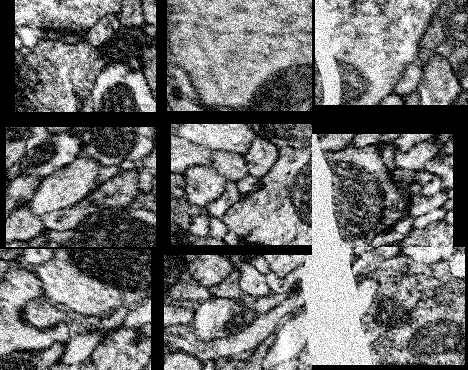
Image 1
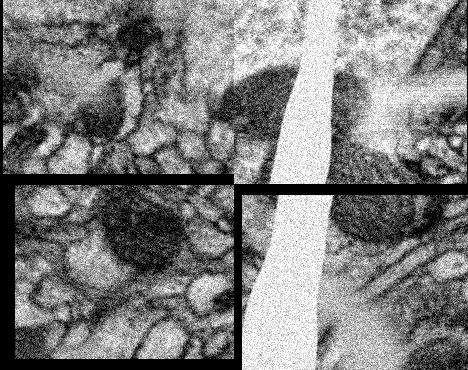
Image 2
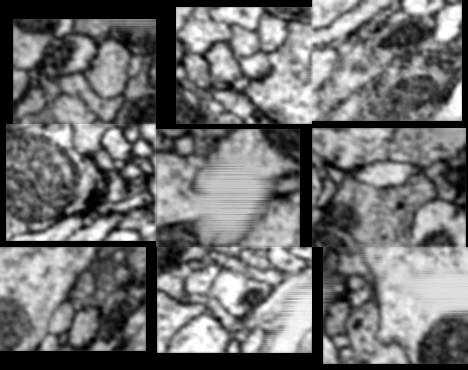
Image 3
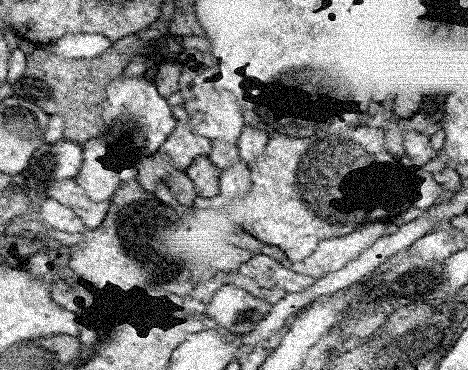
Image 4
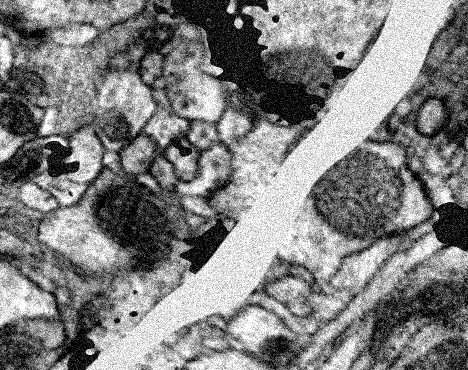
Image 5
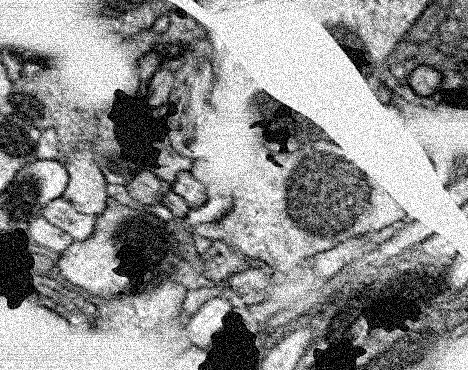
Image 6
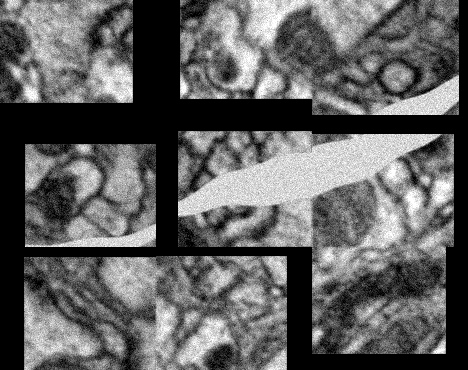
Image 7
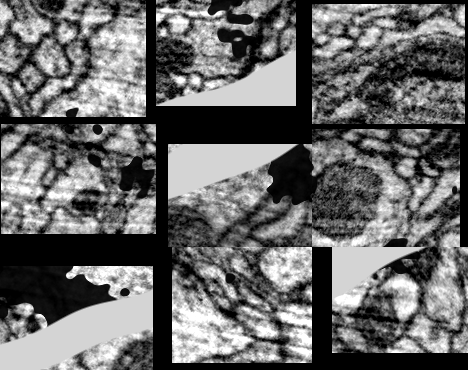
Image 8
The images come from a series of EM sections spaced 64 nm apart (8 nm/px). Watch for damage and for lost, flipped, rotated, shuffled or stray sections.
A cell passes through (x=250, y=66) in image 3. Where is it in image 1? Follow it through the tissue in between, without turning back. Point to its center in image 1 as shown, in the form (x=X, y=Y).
(x=248, y=185)

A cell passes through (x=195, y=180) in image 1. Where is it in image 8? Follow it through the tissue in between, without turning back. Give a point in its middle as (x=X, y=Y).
(x=50, y=57)

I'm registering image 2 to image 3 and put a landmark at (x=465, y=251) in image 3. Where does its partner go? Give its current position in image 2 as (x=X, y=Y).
(x=285, y=8)

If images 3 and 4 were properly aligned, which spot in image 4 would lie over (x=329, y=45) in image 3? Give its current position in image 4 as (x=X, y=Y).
(x=335, y=295)

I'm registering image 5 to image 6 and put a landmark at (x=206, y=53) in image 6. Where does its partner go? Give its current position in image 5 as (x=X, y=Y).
(x=194, y=37)

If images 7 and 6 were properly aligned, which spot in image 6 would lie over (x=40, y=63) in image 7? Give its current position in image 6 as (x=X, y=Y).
(x=59, y=126)

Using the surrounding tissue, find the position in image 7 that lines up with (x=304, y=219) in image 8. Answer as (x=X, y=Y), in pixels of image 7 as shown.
(x=425, y=38)

